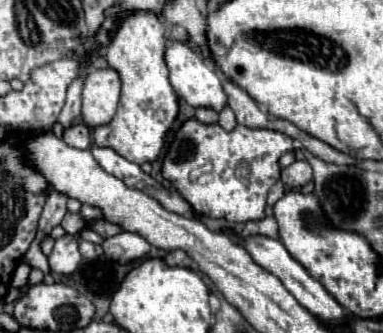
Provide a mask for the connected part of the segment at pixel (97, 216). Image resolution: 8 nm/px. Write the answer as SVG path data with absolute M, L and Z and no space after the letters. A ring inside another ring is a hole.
M86 203L82 205L82 209L80 209L80 215L82 215L82 219L84 219L84 221L88 221L88 223L104 219L104 215L102 215L102 211L100 211L98 207L94 207L94 205L86 205Z

